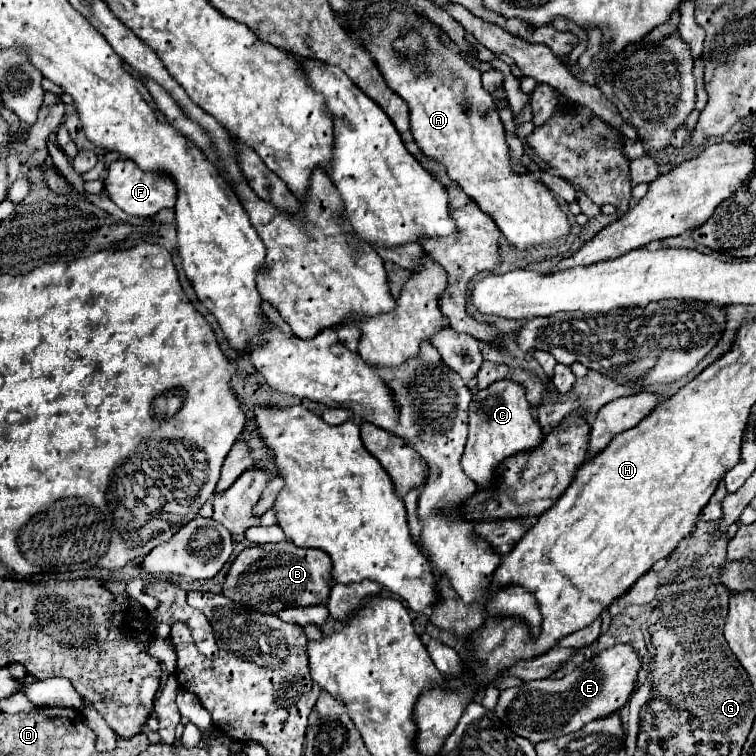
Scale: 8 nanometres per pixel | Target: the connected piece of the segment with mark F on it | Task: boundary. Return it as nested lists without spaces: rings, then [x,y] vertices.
[[[116,160],[116,162],[112,162],[110,168],[108,168],[108,176],[106,176],[104,184],[106,184],[110,200],[118,208],[122,208],[124,212],[134,214],[134,216],[154,216],[154,214],[158,214],[164,208],[172,210],[176,206],[178,190],[176,190],[174,180],[168,174],[144,172],[130,160]]]

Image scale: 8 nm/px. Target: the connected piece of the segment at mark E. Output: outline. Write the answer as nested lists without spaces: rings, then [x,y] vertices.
[[[616,644],[602,654],[592,656],[560,680],[534,680],[500,692],[500,700],[494,712],[514,734],[528,738],[532,744],[560,738],[580,730],[592,720],[618,712],[636,692],[640,668],[642,662],[634,646]]]

